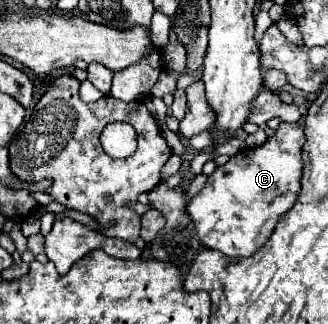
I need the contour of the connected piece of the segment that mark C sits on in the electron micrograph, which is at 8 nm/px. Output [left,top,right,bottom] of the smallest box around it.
[187,122,305,258]

